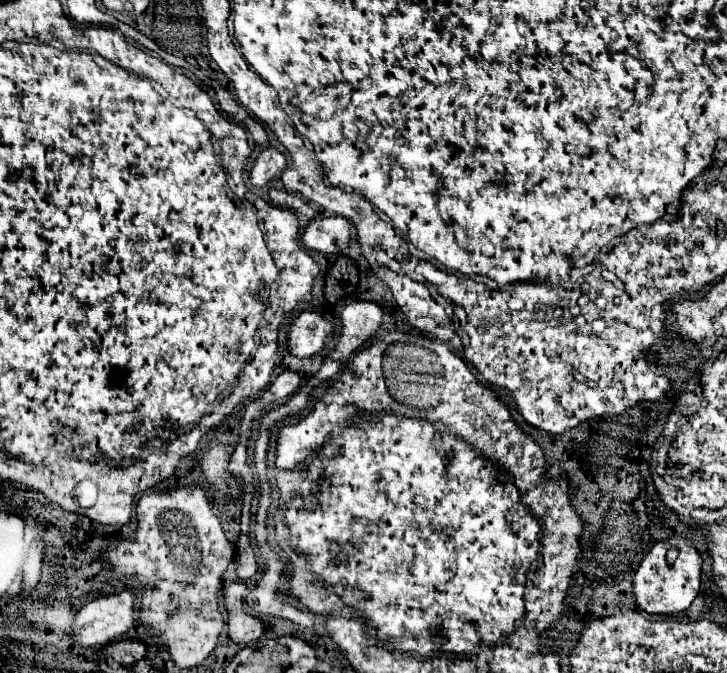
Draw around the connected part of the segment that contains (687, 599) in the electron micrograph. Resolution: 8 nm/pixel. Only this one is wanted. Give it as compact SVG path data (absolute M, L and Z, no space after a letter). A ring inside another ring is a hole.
M687 539L655 543L633 577L633 595L641 611L653 615L679 615L697 597L701 587L701 557Z

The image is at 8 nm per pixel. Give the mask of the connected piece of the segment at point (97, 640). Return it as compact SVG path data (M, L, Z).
M121 591L89 601L75 615L75 621L69 629L71 639L83 647L105 645L113 639L121 639L135 623L133 601L133 591Z

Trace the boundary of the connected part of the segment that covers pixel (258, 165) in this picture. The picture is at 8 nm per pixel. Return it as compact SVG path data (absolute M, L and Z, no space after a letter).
M267 147L259 153L259 157L255 159L253 167L251 167L251 177L249 181L255 187L263 187L267 183L271 183L275 177L279 177L283 173L283 169L287 167L285 157L275 149L275 147Z

